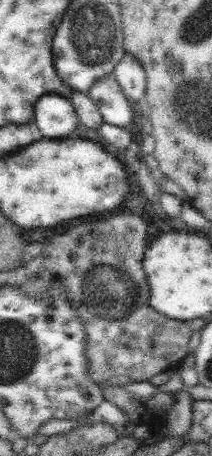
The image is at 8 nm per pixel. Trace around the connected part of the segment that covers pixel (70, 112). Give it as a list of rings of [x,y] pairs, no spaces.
[[[51,93],[38,103],[35,122],[44,136],[59,138],[69,136],[79,128],[80,113],[69,96]]]

